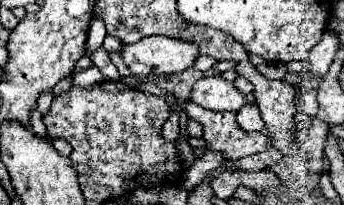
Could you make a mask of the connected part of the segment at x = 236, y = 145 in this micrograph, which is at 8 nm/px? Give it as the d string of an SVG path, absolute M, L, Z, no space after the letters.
M192 101L184 105L184 111L188 117L196 119L202 125L204 141L208 143L208 149L218 149L228 159L242 159L246 155L254 155L272 147L270 133L242 131L234 121L234 113L208 111Z

